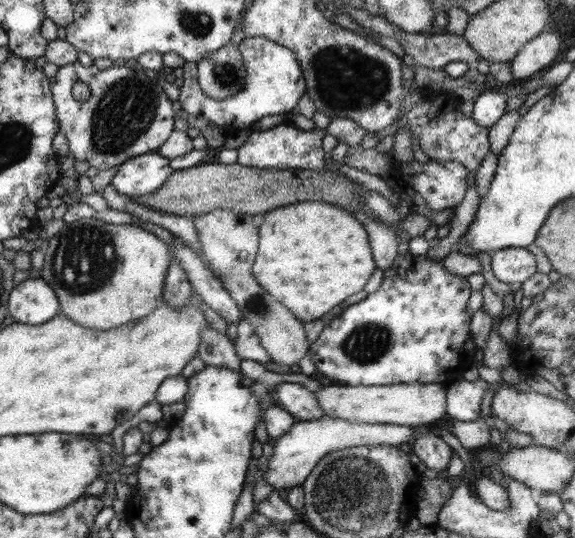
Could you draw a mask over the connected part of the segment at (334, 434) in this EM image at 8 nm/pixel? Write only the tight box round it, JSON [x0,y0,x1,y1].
[263,416,419,489]

